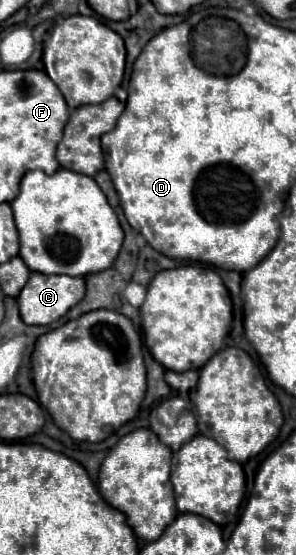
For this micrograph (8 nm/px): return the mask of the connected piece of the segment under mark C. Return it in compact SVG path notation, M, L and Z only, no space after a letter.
M31 273L25 289L21 289L17 303L21 311L21 319L27 325L49 325L63 317L73 305L77 305L85 295L85 279L83 277L69 277L69 275L45 275L45 273Z

